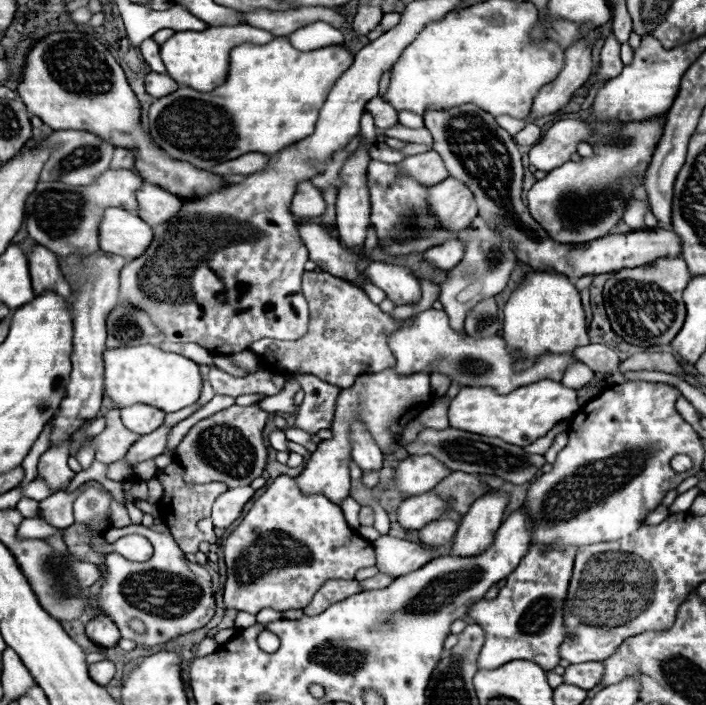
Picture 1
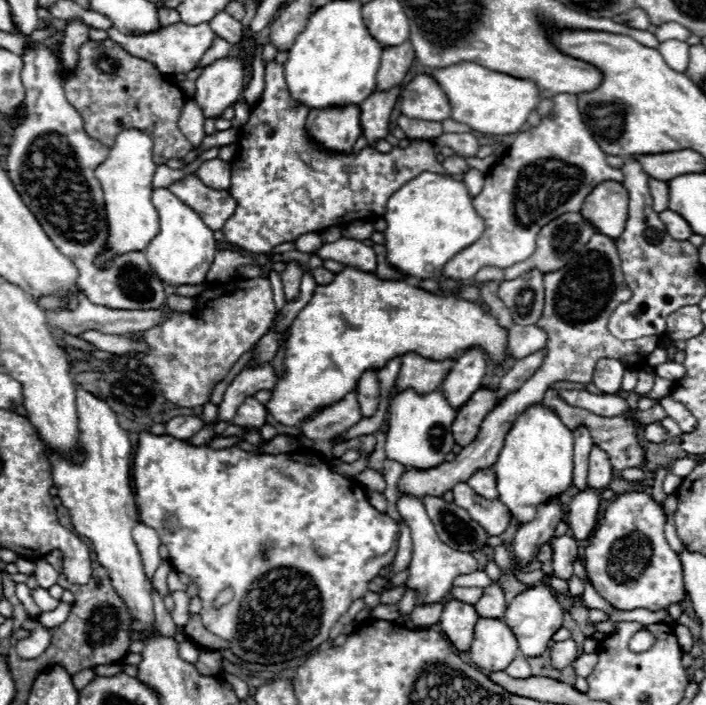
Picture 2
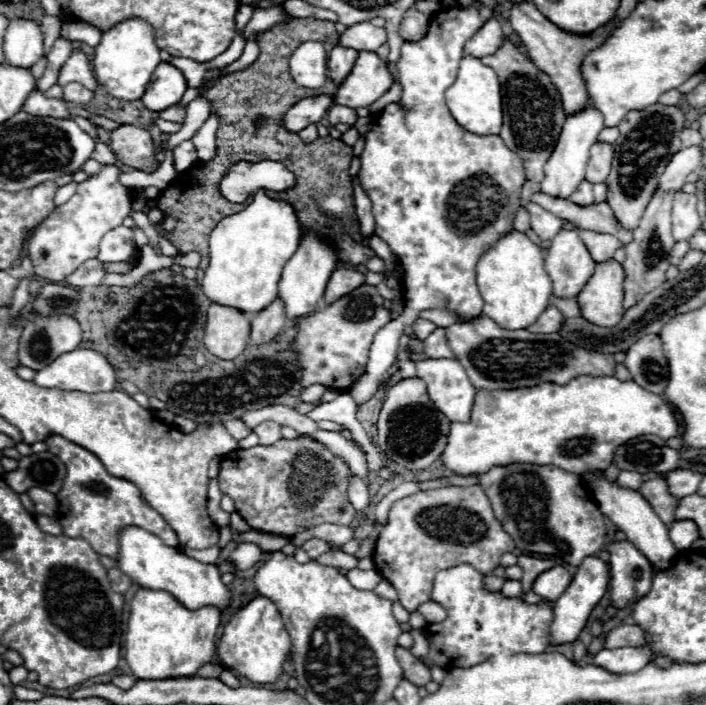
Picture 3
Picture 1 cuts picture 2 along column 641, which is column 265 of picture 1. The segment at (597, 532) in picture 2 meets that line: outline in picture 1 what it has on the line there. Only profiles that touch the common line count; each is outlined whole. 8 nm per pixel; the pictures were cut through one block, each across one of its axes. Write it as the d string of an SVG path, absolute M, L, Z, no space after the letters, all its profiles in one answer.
M278 476L272 486L254 502L240 526L224 542L226 560L226 586L224 586L224 606L258 614L262 608L272 610L302 610L310 604L312 596L328 580L354 580L360 568L376 566L376 552L370 540L358 536L352 530L340 506L332 504L324 494L304 494L300 492L292 476Z

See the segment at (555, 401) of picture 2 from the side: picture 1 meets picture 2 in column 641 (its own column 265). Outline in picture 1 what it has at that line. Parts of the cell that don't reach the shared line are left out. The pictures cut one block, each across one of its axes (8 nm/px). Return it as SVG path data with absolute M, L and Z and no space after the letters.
M234 404L194 424L180 442L180 446L176 448L176 460L184 468L184 482L188 484L224 482L228 488L236 488L248 486L252 480L260 478L268 462L268 448L264 444L264 426L268 416L270 414L264 412L258 404L252 406Z

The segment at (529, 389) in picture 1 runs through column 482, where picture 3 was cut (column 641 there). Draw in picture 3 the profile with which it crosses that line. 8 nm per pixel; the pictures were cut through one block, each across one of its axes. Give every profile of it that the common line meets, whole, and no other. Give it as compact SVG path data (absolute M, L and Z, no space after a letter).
M576 376L568 384L536 384L534 388L516 388L506 392L478 390L468 424L452 424L450 440L442 452L442 462L458 476L484 474L492 466L506 466L514 462L528 462L540 466L558 466L568 472L582 474L588 468L606 470L614 450L626 440L642 434L656 434L662 440L678 436L678 420L662 396L640 388L634 380L618 380L614 376Z

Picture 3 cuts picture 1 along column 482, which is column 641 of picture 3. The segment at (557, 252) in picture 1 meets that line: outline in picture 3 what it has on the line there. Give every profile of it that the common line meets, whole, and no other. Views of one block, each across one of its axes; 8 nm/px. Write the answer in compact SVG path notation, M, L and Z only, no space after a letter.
M654 104L650 108L630 112L626 120L622 120L620 138L614 142L614 158L612 158L612 170L606 178L608 194L606 202L610 204L614 216L618 222L634 230L640 224L640 218L644 216L644 210L654 196L654 190L658 186L658 178L662 176L664 168L672 160L672 156L682 150L680 142L680 130L684 128L684 116L676 106L662 106Z

